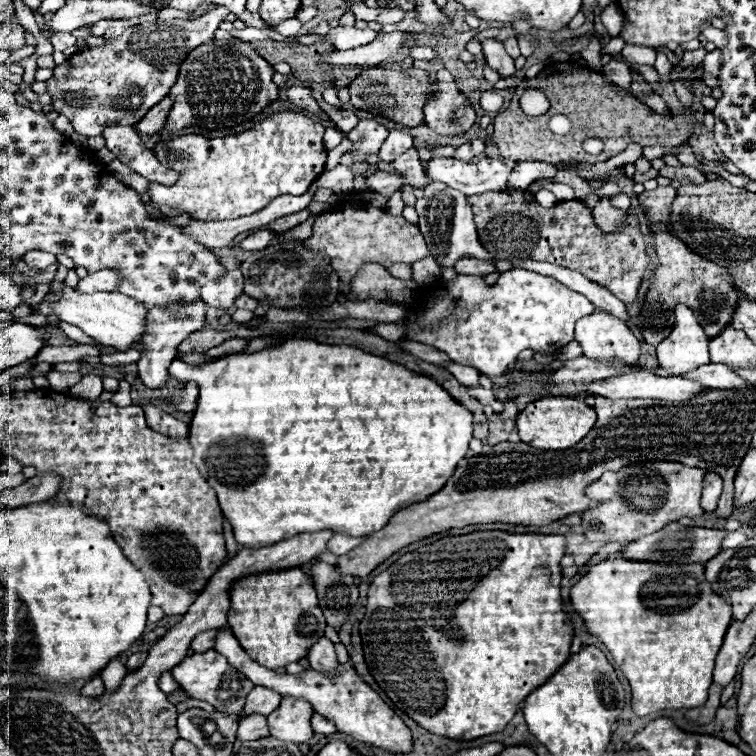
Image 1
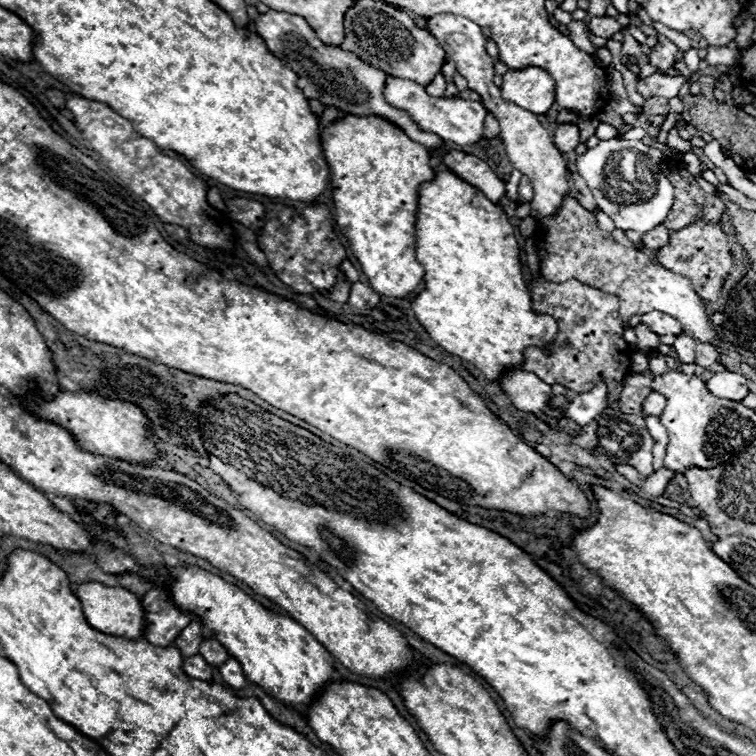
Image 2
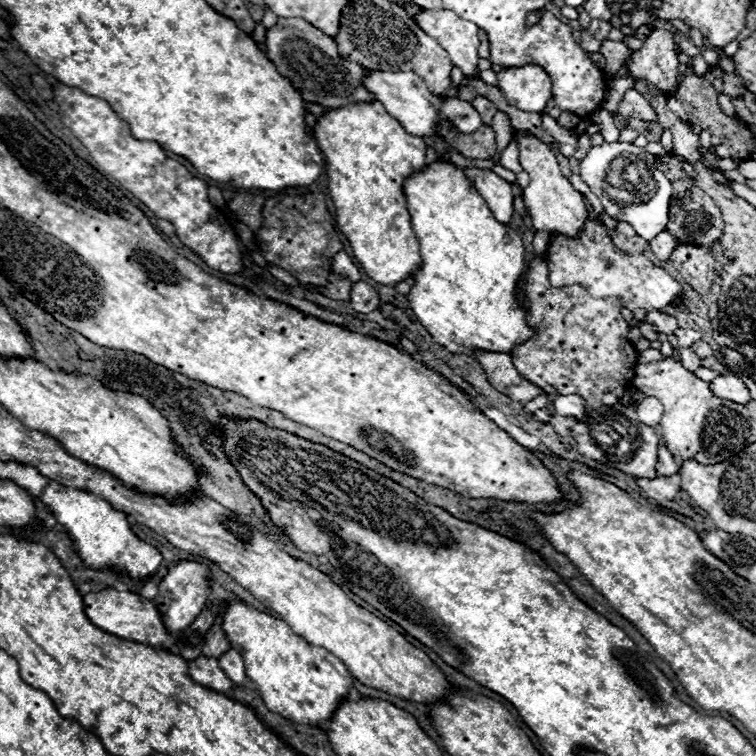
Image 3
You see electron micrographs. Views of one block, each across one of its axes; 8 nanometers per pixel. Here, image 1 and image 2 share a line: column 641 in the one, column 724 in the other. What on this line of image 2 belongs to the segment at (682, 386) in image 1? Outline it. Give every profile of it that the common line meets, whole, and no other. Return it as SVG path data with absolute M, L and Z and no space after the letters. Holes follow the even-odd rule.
M728 370L718 372L712 378L708 378L706 388L710 388L710 392L714 392L714 396L718 398L736 400L736 402L740 402L748 394L746 378L736 372L728 372Z

